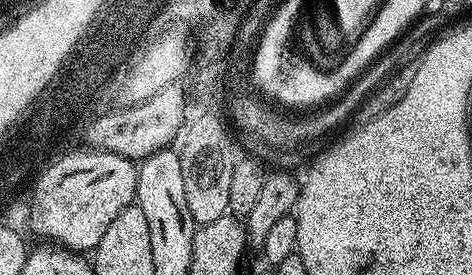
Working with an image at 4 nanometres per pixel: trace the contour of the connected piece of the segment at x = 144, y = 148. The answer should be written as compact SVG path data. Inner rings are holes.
M172 86L161 89L153 94L142 104L135 105L129 109L112 110L108 118L101 120L94 126L94 140L102 145L102 151L112 152L118 156L124 156L127 160L142 162L155 152L162 152L171 146L171 137L181 132L183 124L183 92L179 86Z

